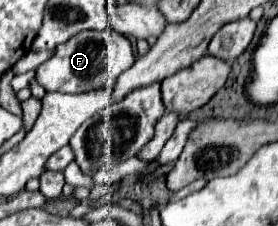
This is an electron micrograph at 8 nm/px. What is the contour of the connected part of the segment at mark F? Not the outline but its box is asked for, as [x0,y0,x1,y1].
[36,30,132,94]

